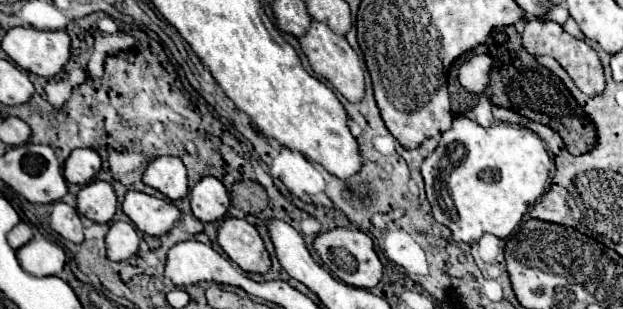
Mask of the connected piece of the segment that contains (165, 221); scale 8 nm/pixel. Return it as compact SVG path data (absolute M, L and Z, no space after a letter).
M128 192L122 202L122 210L138 230L150 236L168 232L180 216L178 208L170 200L148 196L142 192Z

